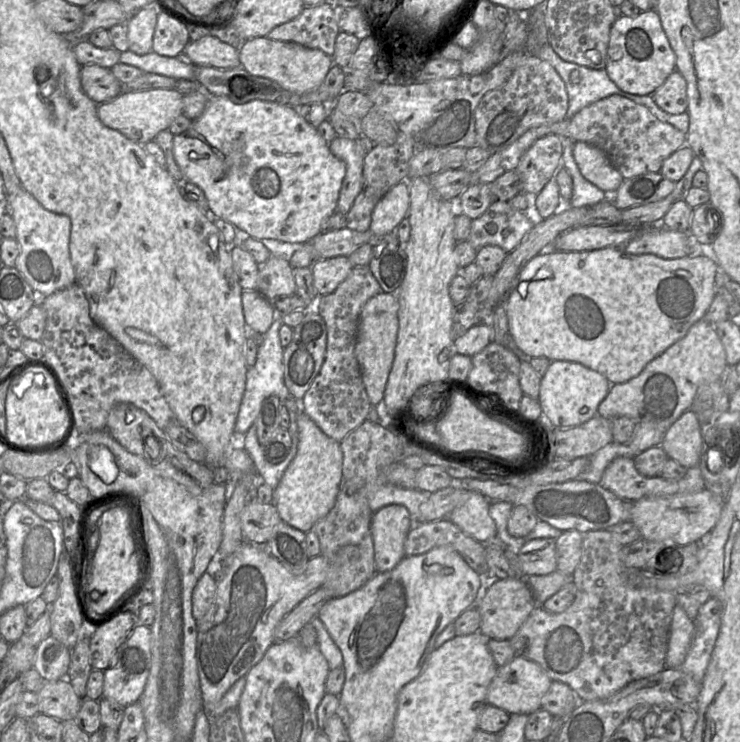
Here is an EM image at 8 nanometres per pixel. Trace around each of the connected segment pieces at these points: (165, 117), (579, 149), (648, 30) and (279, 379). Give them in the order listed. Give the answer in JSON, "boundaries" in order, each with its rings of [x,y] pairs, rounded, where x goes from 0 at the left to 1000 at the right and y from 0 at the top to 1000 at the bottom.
{"boundaries":[[[[236,120],[168,121],[154,133],[134,140],[131,155],[143,171],[158,175],[186,195],[196,195],[216,178],[227,175],[236,159],[246,154],[247,131]]],[[[776,191],[774,212],[788,239],[822,263],[843,244],[820,208],[805,197]]],[[[886,13],[866,15],[861,23],[832,24],[824,40],[818,94],[841,123],[866,129],[882,128],[914,94],[914,74]]],[[[372,416],[372,426],[368,438],[361,449],[357,450],[357,460],[349,466],[347,484],[343,493],[335,496],[332,504],[332,519],[328,536],[326,539],[323,555],[320,559],[316,585],[312,590],[312,604],[330,604],[330,589],[336,577],[343,571],[354,542],[365,534],[388,535],[392,534],[384,518],[382,503],[382,476],[384,469],[378,462],[377,445],[381,439],[381,426],[374,425]]]]}

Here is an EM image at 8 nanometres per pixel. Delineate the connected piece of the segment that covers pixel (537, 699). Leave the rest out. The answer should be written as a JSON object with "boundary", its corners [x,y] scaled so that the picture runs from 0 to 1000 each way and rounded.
{"boundary":[[[697,883],[688,894],[673,900],[659,929],[658,949],[680,956],[686,962],[715,965],[731,956],[732,941],[745,920],[743,912],[726,894]]]}

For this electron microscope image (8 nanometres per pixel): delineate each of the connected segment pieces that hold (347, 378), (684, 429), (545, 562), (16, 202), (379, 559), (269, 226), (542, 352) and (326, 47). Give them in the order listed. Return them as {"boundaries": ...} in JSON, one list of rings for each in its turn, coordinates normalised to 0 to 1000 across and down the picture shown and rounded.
{"boundaries":[[[[482,358],[451,394],[431,400],[420,415],[431,422],[441,437],[442,469],[432,501],[407,538],[407,551],[442,588],[457,596],[496,566],[503,549],[480,480],[480,464],[485,427],[492,411],[516,394],[499,358]]],[[[934,553],[924,555],[899,582],[892,601],[903,617],[920,628],[945,628],[949,588],[939,557]]],[[[722,726],[701,741],[709,779],[753,770],[751,726]]],[[[30,255],[11,268],[11,286],[22,305],[22,323],[27,342],[20,361],[32,372],[53,402],[103,381],[101,364],[95,349],[96,296],[91,290],[61,282],[39,259]]],[[[524,681],[504,693],[501,718],[508,772],[524,771],[543,756],[547,729],[558,709],[551,686],[543,681]]],[[[282,129],[281,140],[273,155],[261,162],[250,178],[235,182],[234,206],[250,244],[259,245],[274,256],[284,283],[297,295],[323,309],[324,319],[339,318],[350,323],[370,322],[393,329],[414,327],[435,314],[436,299],[455,282],[462,245],[468,235],[468,221],[449,208],[445,193],[431,181],[428,173],[404,154],[403,146],[350,133],[320,140],[303,129]]],[[[819,333],[796,338],[739,336],[708,356],[691,391],[684,398],[684,425],[688,449],[699,468],[716,481],[739,482],[743,487],[755,485],[784,489],[814,504],[826,518],[845,516],[864,505],[878,487],[922,457],[936,437],[953,427],[969,396],[966,371],[970,364],[972,358],[968,352],[955,345],[896,349],[884,342],[850,342],[842,334],[834,333]]],[[[435,4],[412,9],[401,24],[374,35],[361,50],[431,66],[449,77],[458,44],[454,9]]]]}

